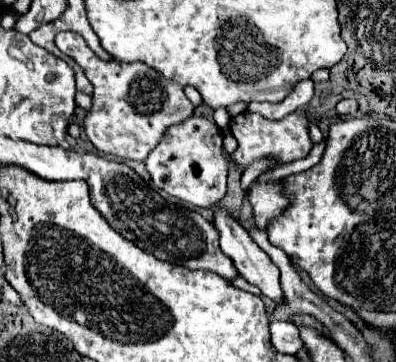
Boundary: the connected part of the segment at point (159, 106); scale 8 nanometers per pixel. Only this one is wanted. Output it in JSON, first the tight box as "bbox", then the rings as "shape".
{"bbox":[55,31,195,161],"shape":[[[73,31],[59,33],[55,45],[61,53],[69,55],[83,69],[93,85],[93,107],[85,117],[85,133],[89,141],[105,155],[117,159],[145,161],[147,155],[159,145],[161,135],[169,125],[183,123],[195,111],[191,101],[183,95],[183,87],[169,83],[157,71],[143,63],[117,63],[101,61],[87,47],[81,35]]]}

